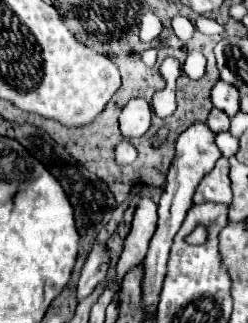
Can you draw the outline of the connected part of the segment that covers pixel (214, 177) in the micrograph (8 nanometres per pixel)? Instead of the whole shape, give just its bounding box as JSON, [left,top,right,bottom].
[193,158,231,204]

